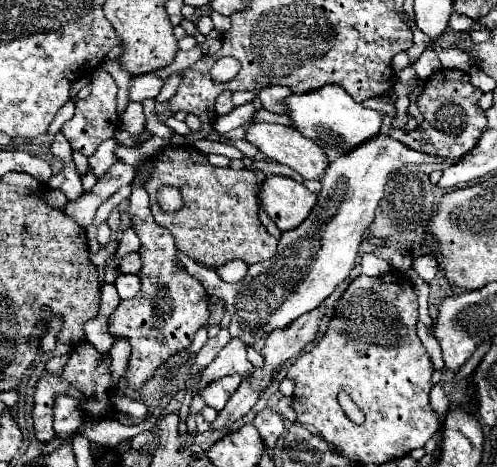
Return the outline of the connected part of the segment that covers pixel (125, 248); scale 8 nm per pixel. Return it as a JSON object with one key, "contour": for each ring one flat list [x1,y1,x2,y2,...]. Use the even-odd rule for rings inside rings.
{"contour":[[130,224,126,230,122,230,122,236,120,236,120,242,118,242,118,250,114,254,114,260,116,260,116,274,120,274,118,266,120,266,120,260,130,254,130,252,138,252,140,250,140,238,136,234,136,228]]}

